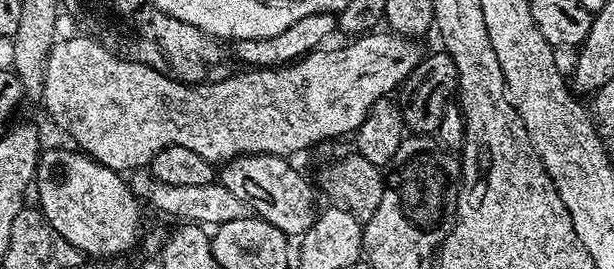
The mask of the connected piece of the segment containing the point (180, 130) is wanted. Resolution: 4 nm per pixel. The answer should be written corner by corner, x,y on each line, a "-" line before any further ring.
372,31
348,40
351,42
340,49
320,47
282,67
252,68
236,72
224,81
182,85
153,71
153,67
113,55
91,37
74,36
68,41
56,40
52,45
47,68
43,71
41,100
47,104
52,119
79,144
76,146
82,152
116,171
150,166
157,151
170,145
189,147
189,151
197,151
201,159
212,163
226,163
248,153
292,155
318,141
354,134
361,127
369,107
382,97
394,94
425,56
424,50
419,50
418,40
392,31

